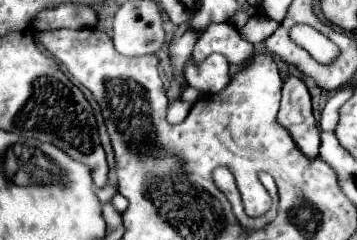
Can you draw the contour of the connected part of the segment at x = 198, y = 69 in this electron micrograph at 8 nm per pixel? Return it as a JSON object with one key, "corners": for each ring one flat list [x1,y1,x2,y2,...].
{"corners":[[212,54,200,65,186,65,186,81,200,93,218,93,230,83,229,64,221,54]]}

